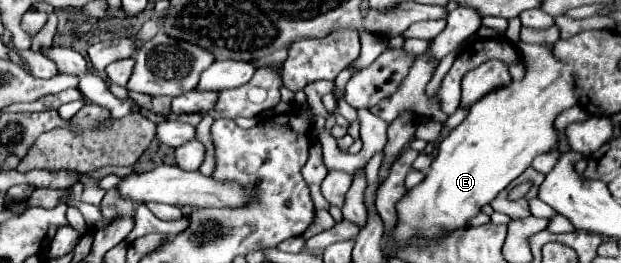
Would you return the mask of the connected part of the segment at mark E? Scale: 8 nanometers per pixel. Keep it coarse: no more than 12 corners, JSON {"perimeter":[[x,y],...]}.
{"perimeter":[[520,41],[526,75],[476,101],[396,207],[438,239],[556,147],[576,77]]}

